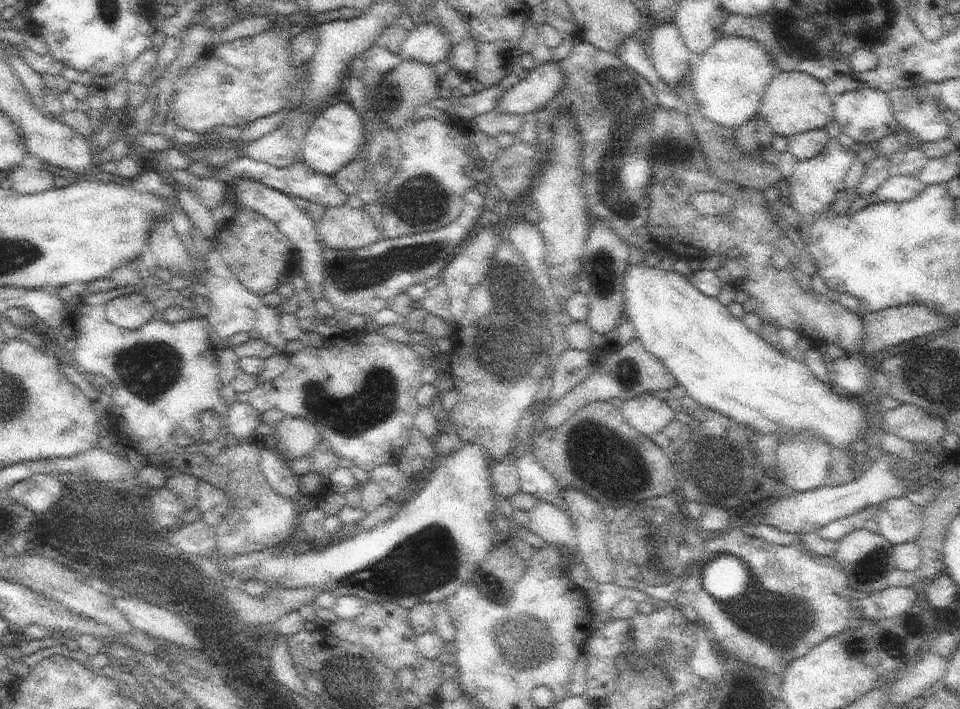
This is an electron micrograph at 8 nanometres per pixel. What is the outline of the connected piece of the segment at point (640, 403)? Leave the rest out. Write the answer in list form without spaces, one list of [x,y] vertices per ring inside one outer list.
[[[644,393],[623,401],[620,410],[632,428],[650,438],[662,433],[676,416],[668,401],[657,398],[654,393]]]

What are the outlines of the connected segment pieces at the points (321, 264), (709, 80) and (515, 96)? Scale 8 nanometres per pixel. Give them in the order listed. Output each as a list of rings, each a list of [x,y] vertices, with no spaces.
[[[238,177],[231,180],[229,188],[233,188],[237,196],[239,206],[250,207],[255,211],[261,212],[270,220],[273,220],[280,231],[282,231],[294,243],[298,254],[299,265],[299,284],[306,286],[311,292],[314,301],[325,299],[325,262],[323,259],[323,244],[319,240],[317,226],[294,202],[290,195],[270,188],[257,180],[248,177]]]
[[[725,35],[701,56],[694,58],[691,81],[703,115],[722,126],[737,129],[759,114],[763,94],[780,71],[771,52],[766,50],[766,47],[758,40],[743,36]]]
[[[558,62],[535,66],[514,88],[503,94],[499,106],[494,109],[523,115],[545,109],[562,92],[566,79]]]

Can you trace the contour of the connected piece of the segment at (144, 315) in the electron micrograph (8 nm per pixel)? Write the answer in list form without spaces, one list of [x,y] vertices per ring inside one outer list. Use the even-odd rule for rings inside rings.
[[[140,293],[112,299],[107,306],[107,319],[127,329],[142,328],[154,315],[154,303]]]

